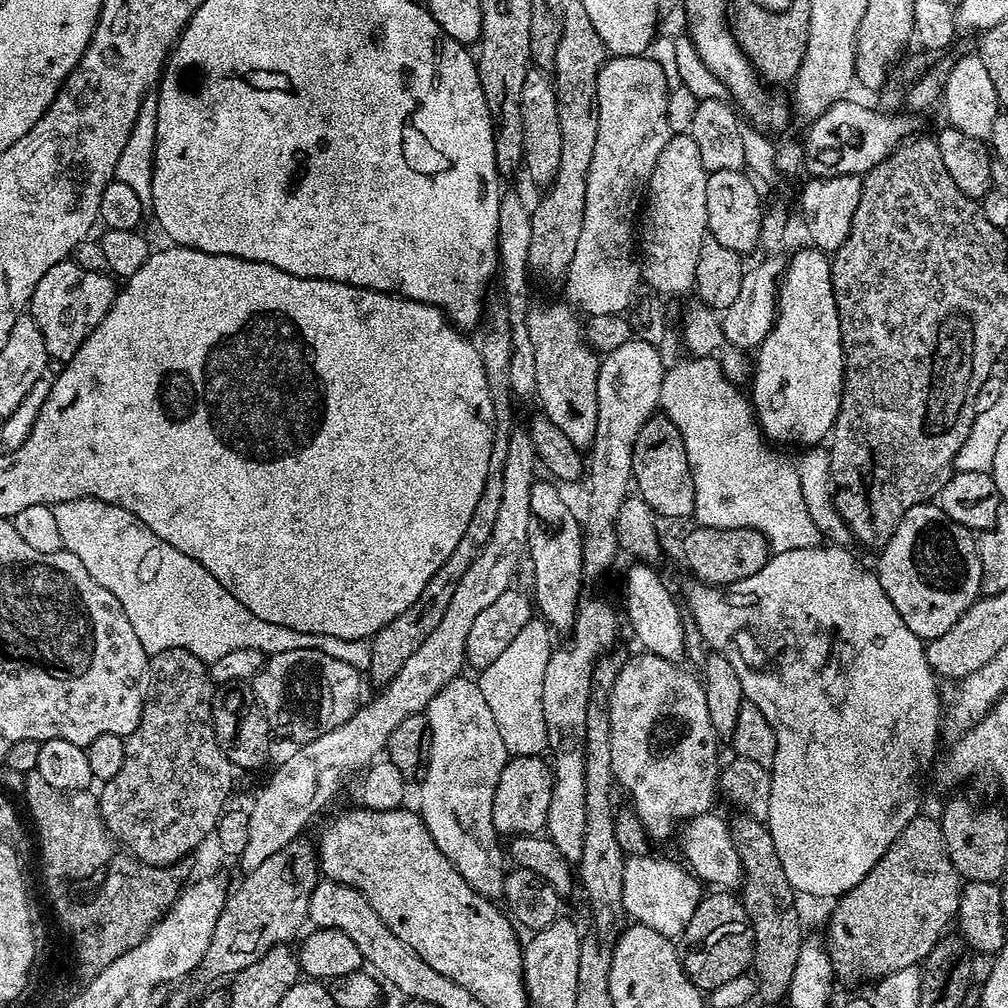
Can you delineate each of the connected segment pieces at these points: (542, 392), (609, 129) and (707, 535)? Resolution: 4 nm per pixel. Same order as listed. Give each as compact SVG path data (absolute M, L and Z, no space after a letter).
M567 303L564 304L548 304L545 308L533 307L528 313L528 333L534 346L534 396L535 399L540 399L540 408L544 411L541 412L543 419L554 422L554 426L558 426L558 430L575 448L584 450L591 445L594 435L594 360L592 364L591 351L584 352L586 336L582 331L582 320L580 324L581 317Z
M647 55L617 56L609 59L596 76L594 107L596 137L586 178L582 230L578 234L578 246L574 249L574 258L570 262L566 277L569 296L567 299L581 313L588 312L589 317L613 317L623 313L625 311L623 308L631 302L632 295L636 292L636 284L641 283L640 265L637 257L632 257L632 248L634 252L634 221L638 216L636 195L638 197L641 195L642 189L651 176L651 171L654 170L658 154L661 153L664 144L670 137L667 124L669 93L666 89L664 90L664 80L660 77L655 62L648 59Z
M692 526L684 536L684 560L699 583L709 586L733 584L758 574L770 559L768 539L753 528L706 528Z

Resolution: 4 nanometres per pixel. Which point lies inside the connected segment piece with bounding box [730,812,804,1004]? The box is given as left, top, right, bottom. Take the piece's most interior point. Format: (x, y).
(770, 902)

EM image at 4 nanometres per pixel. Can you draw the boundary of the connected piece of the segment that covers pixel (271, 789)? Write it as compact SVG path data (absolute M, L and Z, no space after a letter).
M513 431L508 438L508 450L506 452L506 466L504 467L504 481L502 482L502 502L498 504L498 518L494 520L494 534L490 536L490 542L470 562L470 570L462 574L462 582L458 582L458 590L450 598L450 607L446 610L446 615L442 617L442 622L434 629L434 634L410 654L406 660L406 666L386 685L386 687L374 700L361 703L356 712L342 726L335 728L330 734L322 734L322 738L314 738L310 742L293 747L293 752L277 766L272 772L272 777L264 784L264 789L256 796L252 808L248 812L250 818L250 839L246 841L246 850L238 858L238 864L244 867L243 871L249 873L266 858L278 854L292 840L301 835L300 832L332 799L336 796L336 791L344 784L347 776L363 773L387 749L390 734L394 734L394 726L402 722L402 718L421 715L427 709L428 703L438 694L450 681L457 679L460 672L466 668L467 646L466 640L469 637L470 629L473 628L474 618L481 614L486 607L493 605L498 596L505 594L513 587L512 579L516 576L516 571L520 568L520 563L525 563L528 550L527 531L530 528L530 494L534 481L532 467L537 467L536 451L532 445L533 433Z

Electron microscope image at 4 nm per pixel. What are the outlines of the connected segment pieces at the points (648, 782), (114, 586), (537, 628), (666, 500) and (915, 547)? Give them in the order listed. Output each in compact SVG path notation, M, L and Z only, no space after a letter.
M651 654L633 655L623 666L614 682L613 694L610 698L610 751L611 761L613 762L613 774L615 783L620 788L624 787L626 791L632 795L631 803L634 805L635 812L640 816L640 822L647 829L650 837L657 840L664 840L672 832L672 823L675 820L685 822L693 816L707 813L713 806L712 799L718 796L718 763L716 764L716 741L718 735L715 726L710 720L710 713L706 706L706 694L704 693L704 685L699 679L696 680L687 672L686 669L680 668L679 663L658 658Z
M89 498L55 505L54 518L58 521L58 534L62 534L64 548L73 552L78 562L90 570L90 578L94 578L98 586L106 586L106 590L118 598L122 610L126 610L126 618L130 618L130 626L134 626L134 634L138 634L138 642L142 642L149 654L181 648L200 660L211 662L230 654L230 650L243 648L258 650L268 656L282 654L286 650L322 650L322 654L330 654L330 658L338 658L355 668L367 670L370 666L371 639L343 640L333 636L306 634L271 624L250 614L250 610L242 606L242 602L238 602L238 598L234 598L234 594L230 594L230 590L226 590L226 586L222 586L222 582L218 582L218 578L214 578L206 566L182 554L182 550L174 550L170 542L158 538L158 534L137 520L130 510Z
M532 618L495 662L479 673L482 698L486 698L486 706L490 706L494 722L498 722L498 734L502 734L509 757L540 756L548 747L542 714L542 682L546 678L546 666L552 660L552 637L553 633L543 619Z
M653 414L636 435L632 451L632 478L640 499L651 506L657 517L684 520L695 513L694 478L686 458L684 443L676 424L667 416Z
M925 502L906 510L878 555L880 561L874 565L874 571L882 590L886 590L886 598L894 602L894 610L898 610L902 622L906 622L910 631L922 641L946 634L946 630L950 630L950 626L954 626L954 622L958 622L958 618L962 618L964 611L981 595L982 564L976 549L976 536L960 524L945 520L944 512L935 503Z

